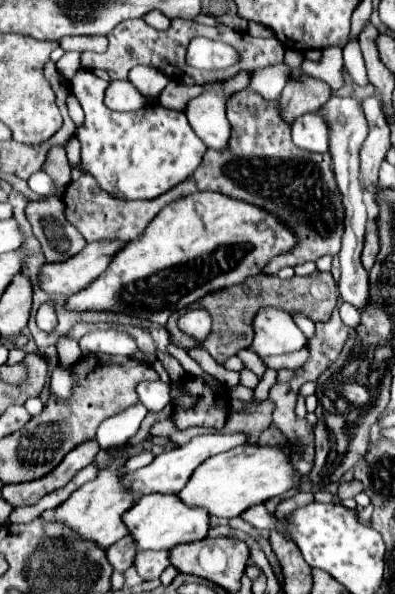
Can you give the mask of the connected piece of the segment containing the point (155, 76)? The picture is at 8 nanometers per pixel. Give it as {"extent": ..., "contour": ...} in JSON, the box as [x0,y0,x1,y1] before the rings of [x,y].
{"extent":[129,66,169,100],"contour":[[[135,66],[129,74],[129,80],[135,84],[135,88],[143,96],[153,98],[153,100],[159,98],[159,94],[163,92],[163,88],[169,82],[169,78],[165,74],[157,72],[155,68],[149,68],[149,66]]]}

